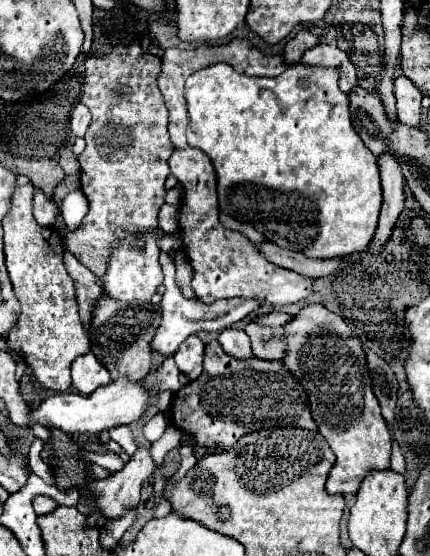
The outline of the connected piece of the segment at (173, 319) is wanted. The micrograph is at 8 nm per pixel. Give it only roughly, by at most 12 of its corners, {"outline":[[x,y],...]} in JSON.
{"outline":[[160,252],[162,324],[152,350],[172,356],[200,330],[218,332],[262,306],[256,298],[204,304],[174,282],[174,258]]}

